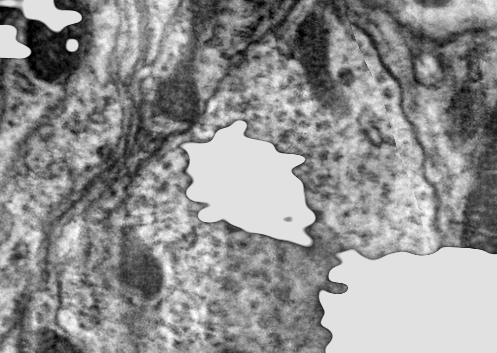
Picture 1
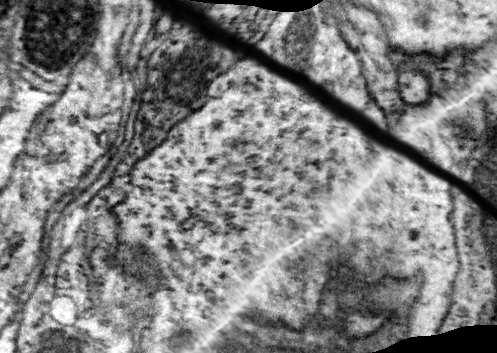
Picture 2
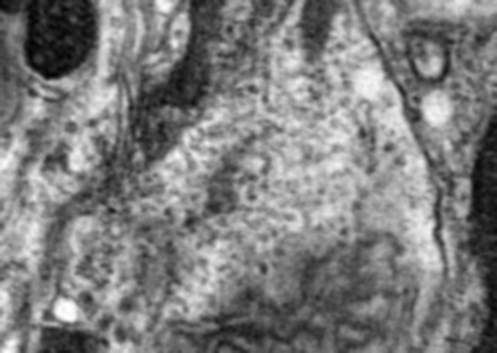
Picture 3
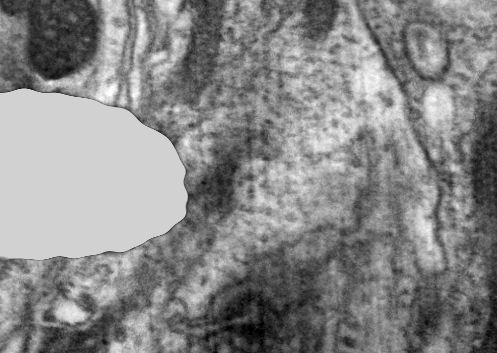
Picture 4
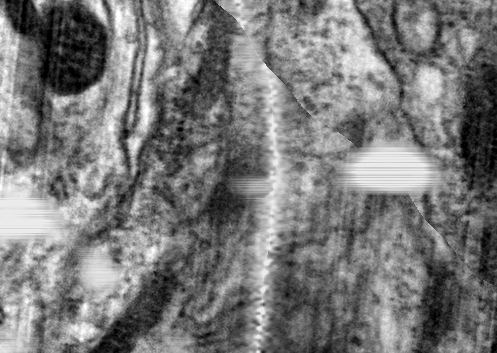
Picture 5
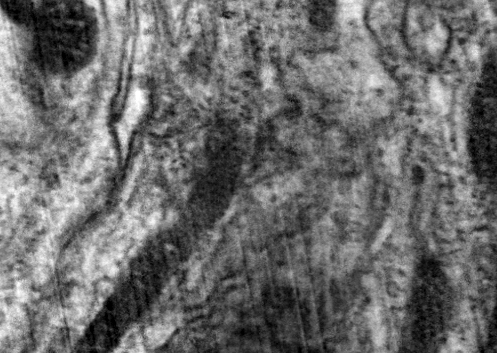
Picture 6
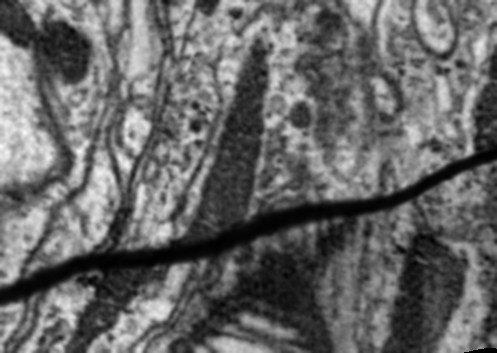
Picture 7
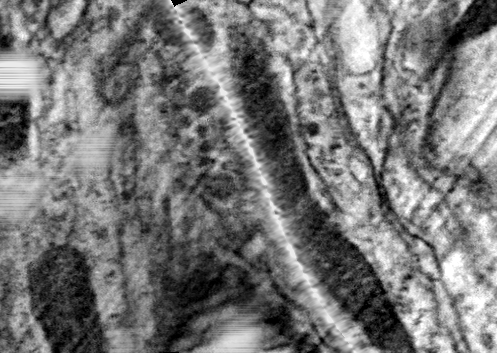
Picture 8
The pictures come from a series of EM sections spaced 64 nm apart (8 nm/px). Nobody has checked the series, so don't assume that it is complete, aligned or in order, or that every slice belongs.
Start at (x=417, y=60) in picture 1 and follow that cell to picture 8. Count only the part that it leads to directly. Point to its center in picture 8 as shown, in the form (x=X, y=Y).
(x=70, y=0)

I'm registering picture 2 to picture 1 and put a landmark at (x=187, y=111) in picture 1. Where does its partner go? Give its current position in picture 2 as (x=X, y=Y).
(x=188, y=94)

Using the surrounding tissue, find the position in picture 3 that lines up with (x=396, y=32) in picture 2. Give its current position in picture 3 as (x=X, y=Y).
(x=411, y=14)

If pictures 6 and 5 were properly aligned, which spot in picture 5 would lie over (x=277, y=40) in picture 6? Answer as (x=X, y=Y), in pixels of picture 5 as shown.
(x=266, y=23)

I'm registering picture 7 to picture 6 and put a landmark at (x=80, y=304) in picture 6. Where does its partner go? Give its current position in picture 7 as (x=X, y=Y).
(x=69, y=291)

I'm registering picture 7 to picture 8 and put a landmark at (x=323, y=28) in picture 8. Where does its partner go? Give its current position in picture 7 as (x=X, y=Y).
(x=175, y=40)

